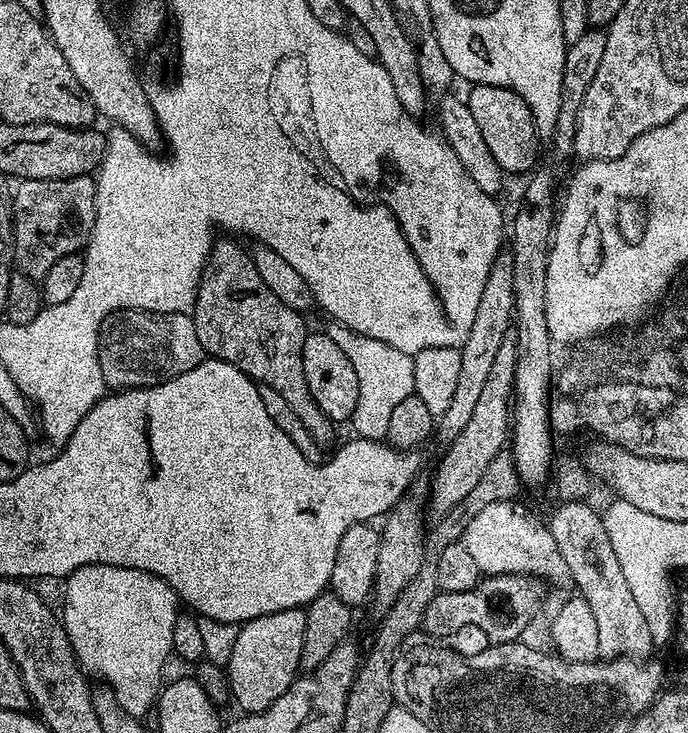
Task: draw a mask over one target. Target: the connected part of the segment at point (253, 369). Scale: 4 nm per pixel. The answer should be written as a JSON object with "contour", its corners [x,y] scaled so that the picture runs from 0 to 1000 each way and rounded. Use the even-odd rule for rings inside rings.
{"contour":[[[315,326],[308,334],[308,344],[302,348],[302,356],[297,364],[297,372],[291,381],[288,390],[288,401],[285,402],[285,416],[281,417],[276,427],[282,439],[282,450],[288,450],[288,467],[294,467],[298,482],[310,492],[324,494],[327,497],[339,497],[343,506],[353,508],[359,517],[371,521],[374,525],[385,524],[398,532],[404,532],[404,538],[410,538],[410,543],[416,543],[416,554],[422,554],[422,559],[427,559],[427,565],[433,565],[433,570],[439,570],[439,581],[445,581],[445,587],[451,587],[451,592],[468,608],[477,608],[483,600],[484,574],[477,572],[474,565],[468,565],[468,559],[462,559],[462,548],[456,548],[456,543],[451,538],[451,527],[445,527],[445,510],[439,505],[439,472],[442,471],[442,460],[445,457],[445,446],[442,447],[443,432],[435,426],[429,426],[422,417],[416,417],[416,412],[410,412],[401,402],[391,396],[387,385],[381,385],[381,378],[376,377],[375,368],[369,363],[365,348],[359,342],[355,344],[337,327]]]}

